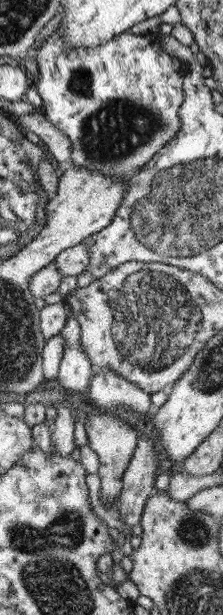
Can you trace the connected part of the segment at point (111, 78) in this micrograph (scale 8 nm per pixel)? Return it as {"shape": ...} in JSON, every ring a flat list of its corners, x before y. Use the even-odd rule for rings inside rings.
{"shape":[[54,31,42,41,34,56,39,72,32,85,41,98,48,126,64,132,69,139,70,163,76,169,88,169,126,182,180,127,177,111,184,99,182,76,185,66,164,52,150,37,126,31,100,45,71,48,65,46,65,41]]}

